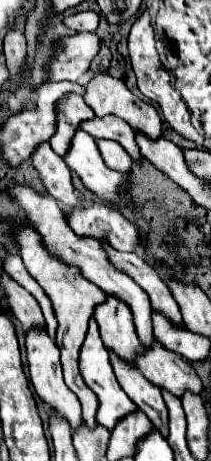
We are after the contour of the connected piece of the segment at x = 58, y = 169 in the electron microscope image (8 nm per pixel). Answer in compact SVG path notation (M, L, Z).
M43 144L43 148L39 148L39 152L35 152L35 156L31 156L31 160L33 160L33 166L41 174L41 180L45 184L47 192L53 198L57 198L61 204L65 204L69 208L83 206L71 184L71 172L69 172L65 160L61 156L55 156L55 152L51 150L49 144Z

